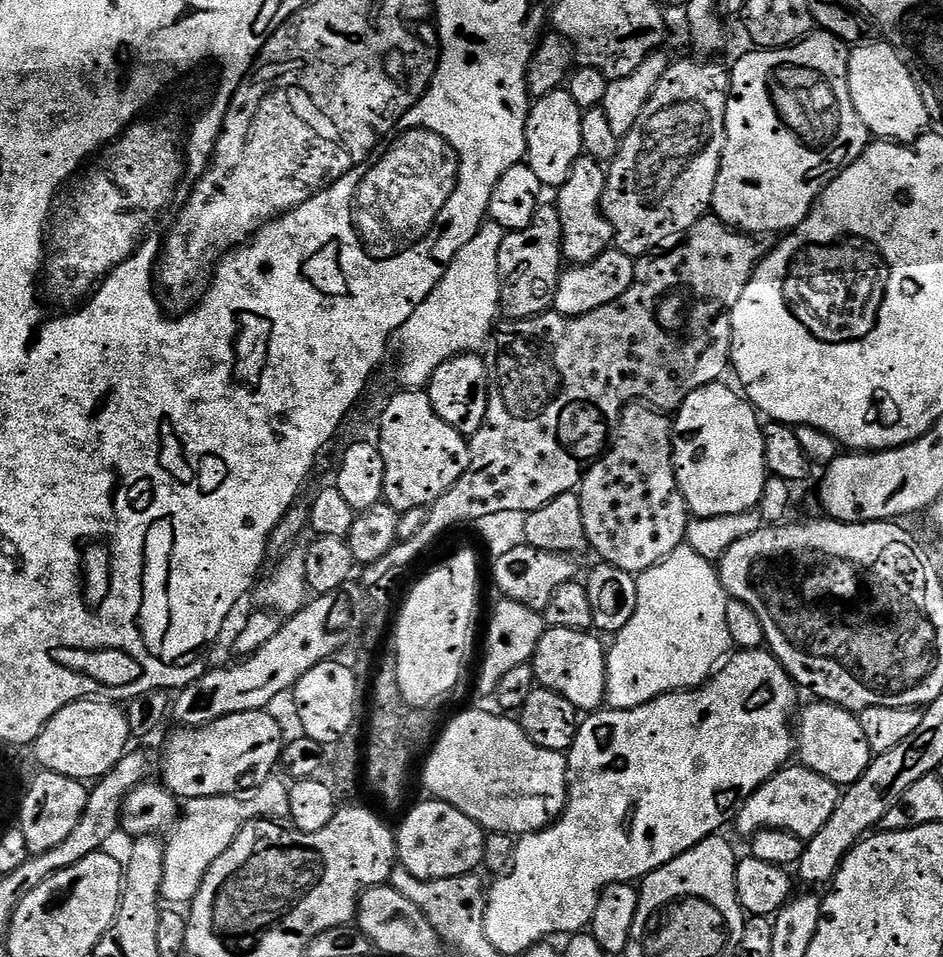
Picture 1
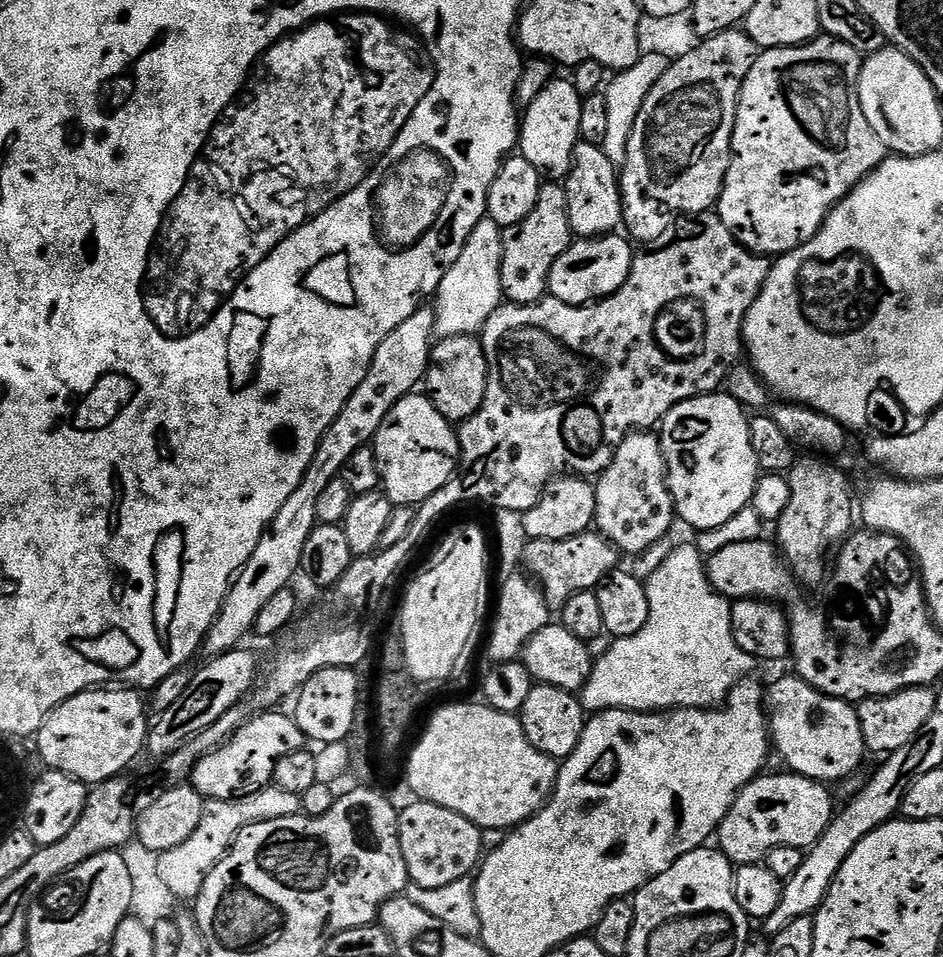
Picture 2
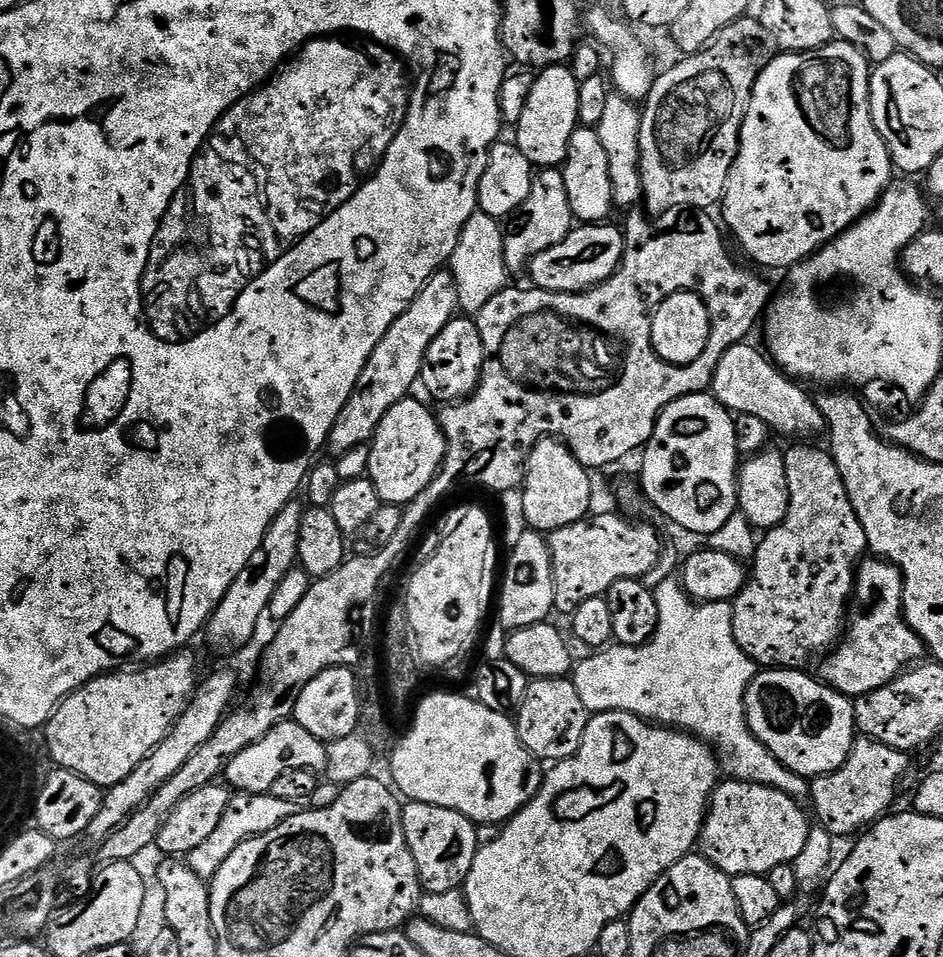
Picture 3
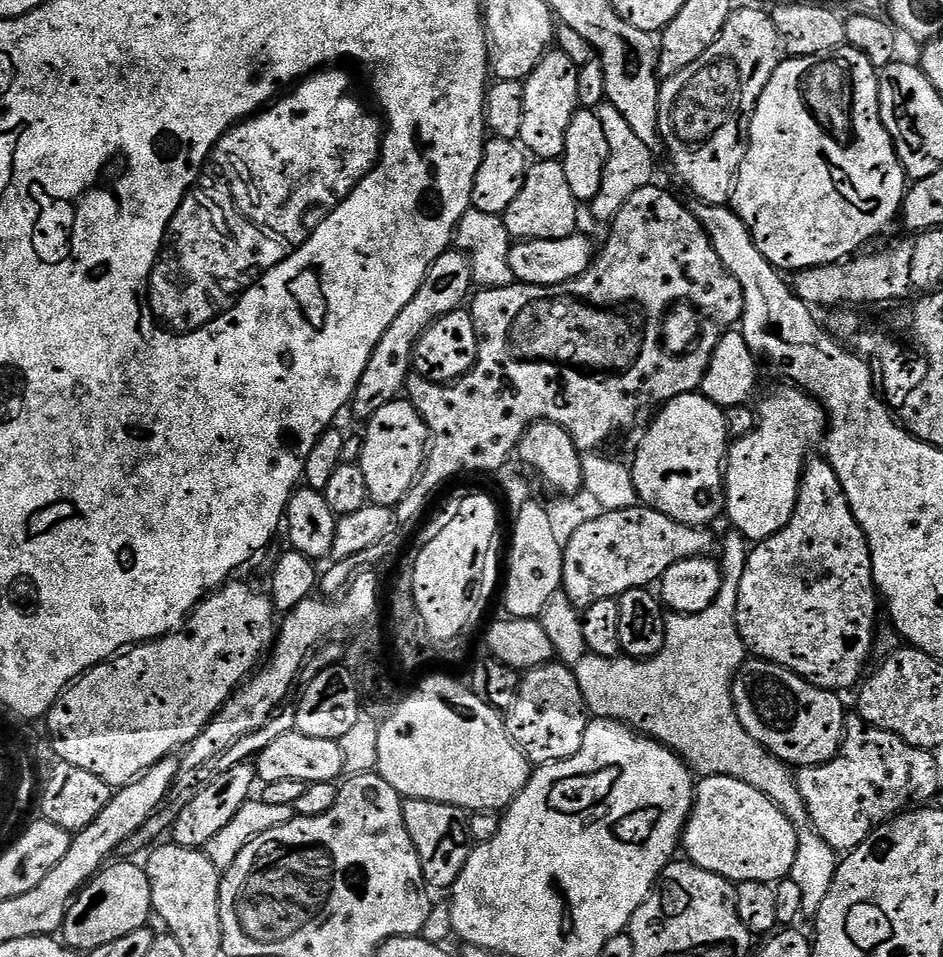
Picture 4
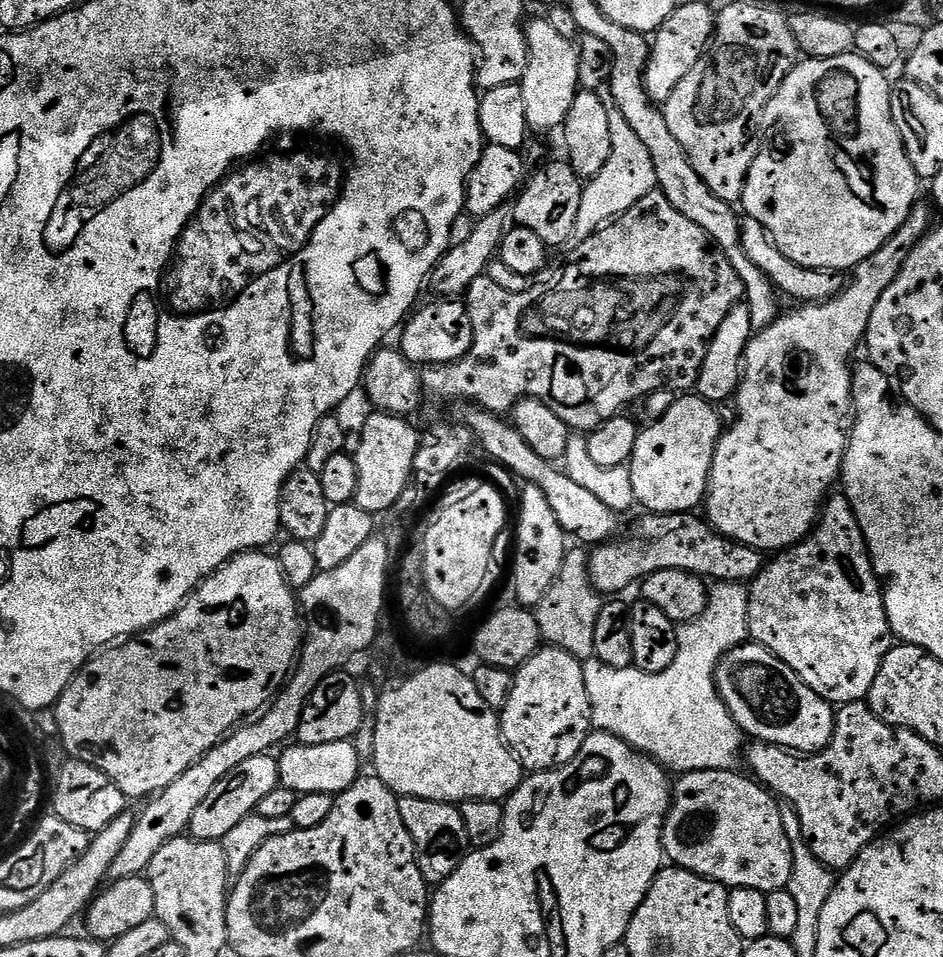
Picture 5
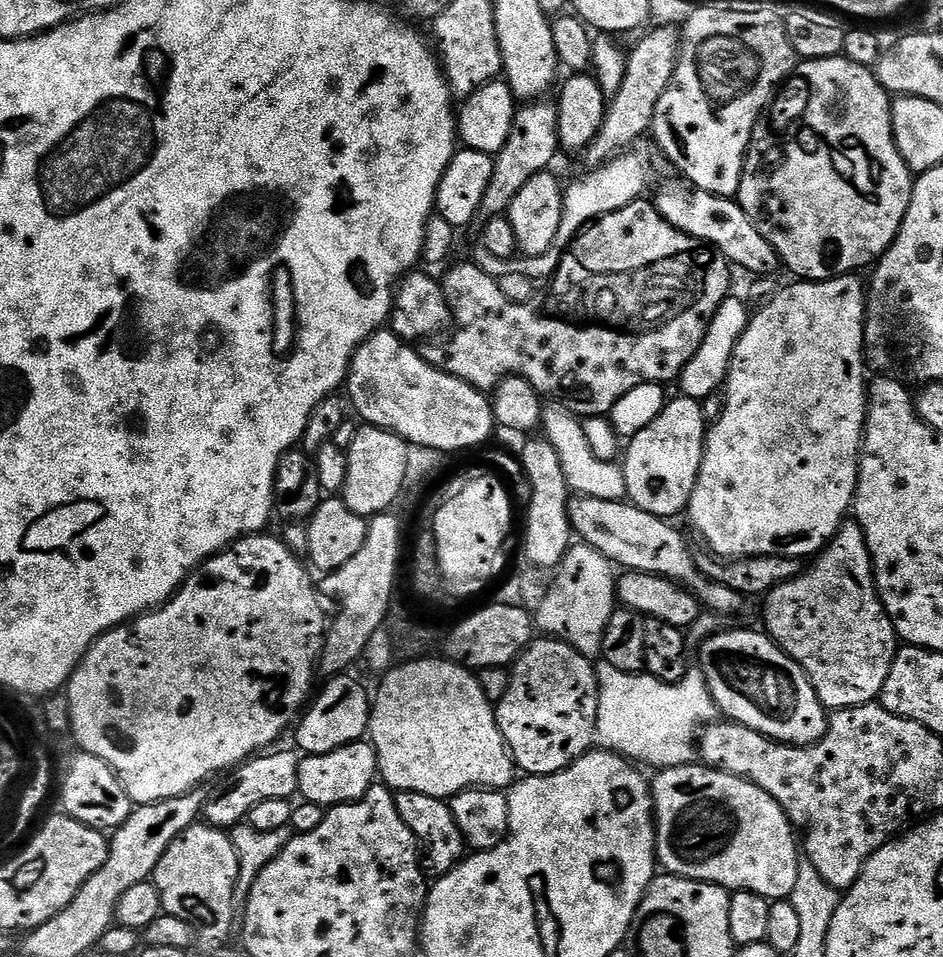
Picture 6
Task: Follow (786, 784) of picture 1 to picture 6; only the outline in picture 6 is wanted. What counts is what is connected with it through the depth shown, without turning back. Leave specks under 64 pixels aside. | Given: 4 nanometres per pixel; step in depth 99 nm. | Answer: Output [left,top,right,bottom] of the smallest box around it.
[653,762,802,902]

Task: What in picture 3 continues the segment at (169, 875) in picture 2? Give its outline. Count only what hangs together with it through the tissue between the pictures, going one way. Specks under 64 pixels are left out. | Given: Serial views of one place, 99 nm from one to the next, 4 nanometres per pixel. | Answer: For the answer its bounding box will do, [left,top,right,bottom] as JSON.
[186,794,301,881]

